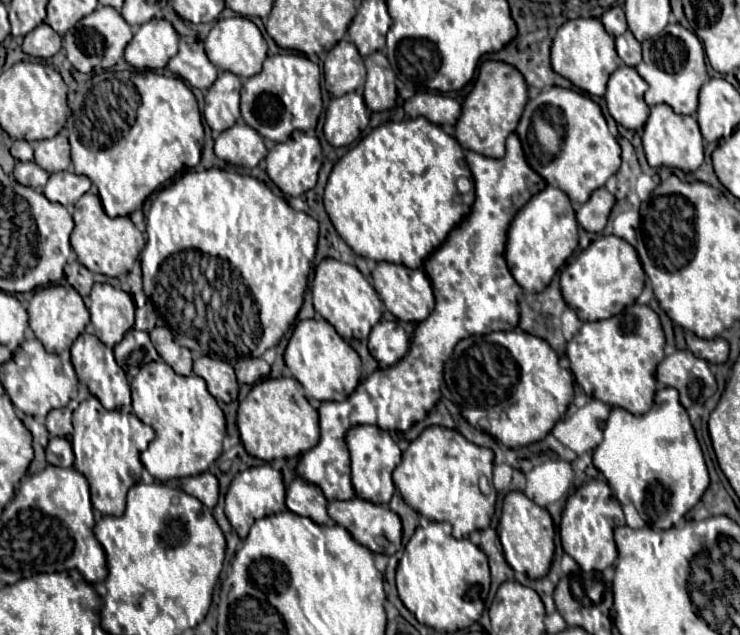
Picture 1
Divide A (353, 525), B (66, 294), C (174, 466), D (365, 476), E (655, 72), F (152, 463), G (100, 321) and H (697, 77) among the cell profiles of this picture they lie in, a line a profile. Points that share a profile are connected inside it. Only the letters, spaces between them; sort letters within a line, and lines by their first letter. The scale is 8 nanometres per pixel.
A
B
C F
D
E H
G

